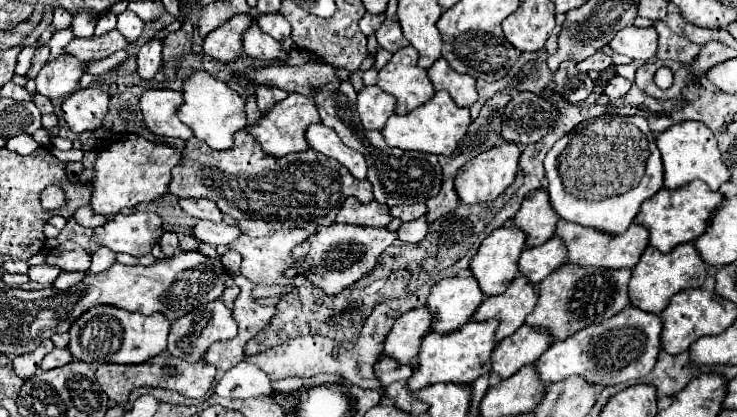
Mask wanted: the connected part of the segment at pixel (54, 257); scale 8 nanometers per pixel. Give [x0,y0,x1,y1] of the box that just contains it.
[47,241,91,271]

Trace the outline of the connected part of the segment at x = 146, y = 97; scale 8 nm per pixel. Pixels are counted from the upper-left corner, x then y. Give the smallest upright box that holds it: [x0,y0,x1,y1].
[139,89,193,139]

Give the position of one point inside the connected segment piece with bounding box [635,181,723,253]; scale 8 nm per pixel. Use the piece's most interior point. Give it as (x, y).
(673, 217)

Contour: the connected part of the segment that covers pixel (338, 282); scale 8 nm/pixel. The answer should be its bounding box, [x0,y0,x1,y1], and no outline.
[295,223,397,293]

